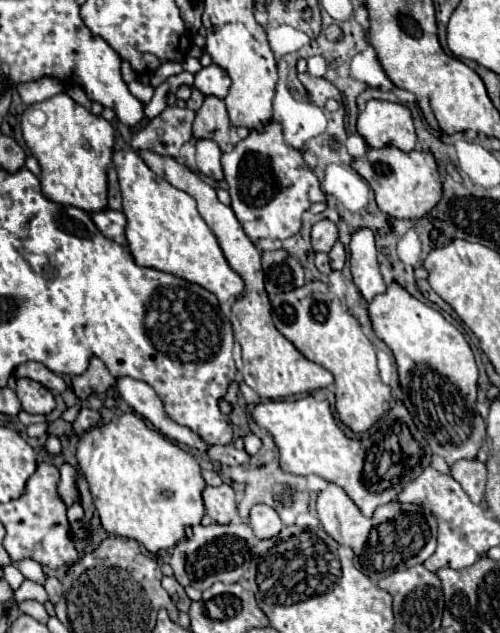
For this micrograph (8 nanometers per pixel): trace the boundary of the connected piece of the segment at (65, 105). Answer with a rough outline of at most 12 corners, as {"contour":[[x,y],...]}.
{"contour":[[67,93],[29,106],[45,197],[107,209],[115,129]]}

